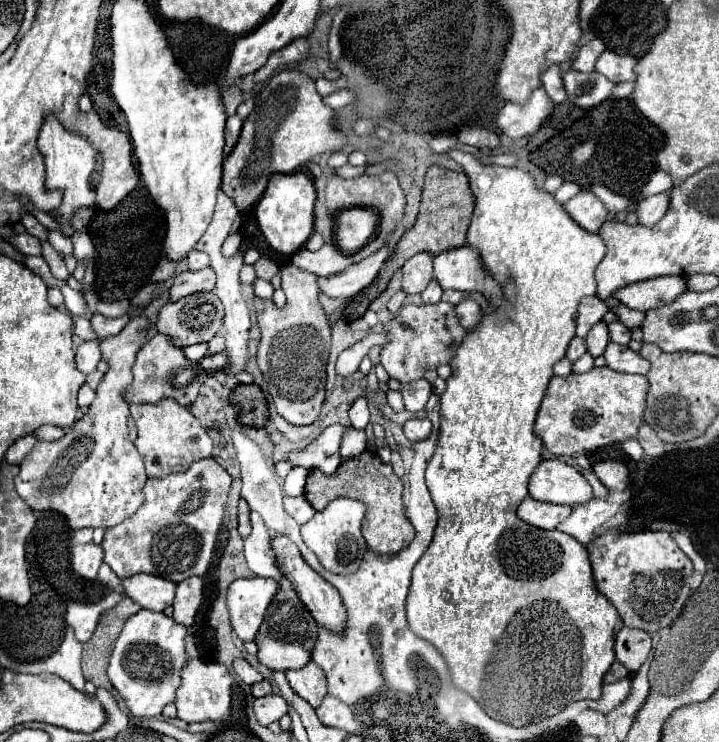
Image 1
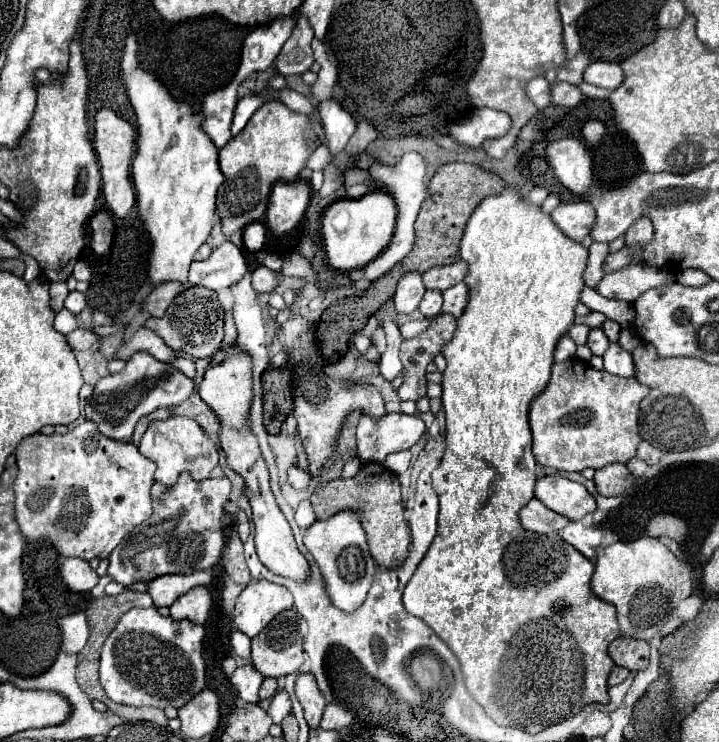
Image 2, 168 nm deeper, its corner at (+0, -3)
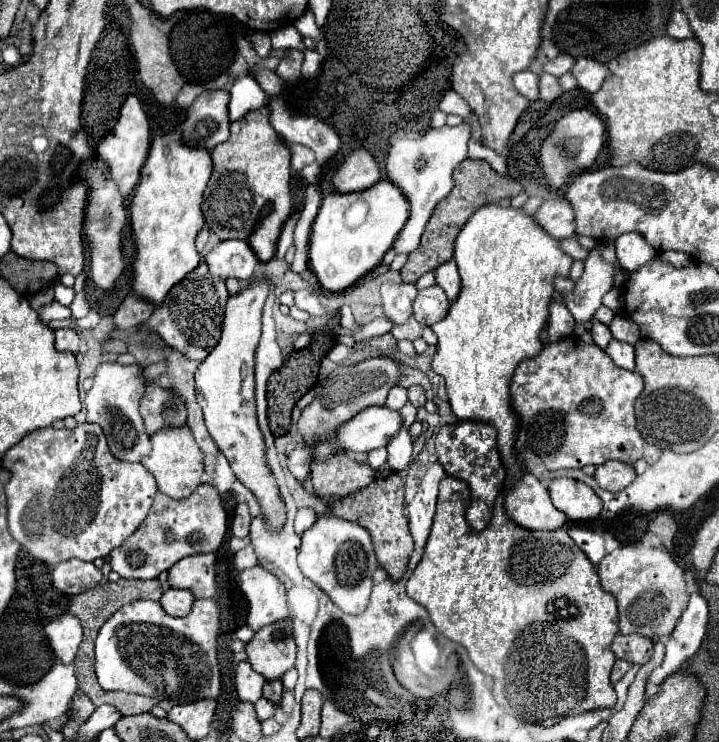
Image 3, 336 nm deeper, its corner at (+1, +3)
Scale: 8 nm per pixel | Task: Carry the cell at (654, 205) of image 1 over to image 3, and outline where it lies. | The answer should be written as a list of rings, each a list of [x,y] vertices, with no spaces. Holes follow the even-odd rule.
[[[627,232],[621,234],[615,240],[615,252],[617,252],[617,260],[619,264],[627,270],[633,272],[637,268],[641,268],[645,262],[649,262],[649,258],[653,258],[657,252],[645,242],[645,238],[639,232]]]

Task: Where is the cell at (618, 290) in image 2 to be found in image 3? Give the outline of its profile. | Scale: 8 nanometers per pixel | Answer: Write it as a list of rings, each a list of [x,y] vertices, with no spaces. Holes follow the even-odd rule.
[[[591,248],[585,258],[585,270],[575,282],[571,294],[565,294],[563,300],[571,310],[575,322],[589,322],[595,310],[602,305],[602,298],[613,286],[615,266],[605,262],[599,256],[599,248]]]

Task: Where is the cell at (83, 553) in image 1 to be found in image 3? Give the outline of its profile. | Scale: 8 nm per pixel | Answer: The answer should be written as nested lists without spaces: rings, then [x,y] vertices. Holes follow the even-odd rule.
[[[83,560],[61,562],[51,572],[53,586],[67,596],[75,596],[75,594],[81,594],[81,592],[97,586],[97,582],[101,578],[103,578],[101,570],[95,568],[95,564],[89,564]]]

